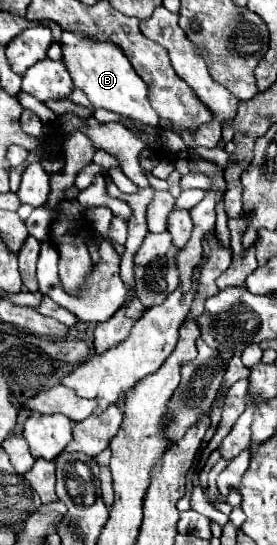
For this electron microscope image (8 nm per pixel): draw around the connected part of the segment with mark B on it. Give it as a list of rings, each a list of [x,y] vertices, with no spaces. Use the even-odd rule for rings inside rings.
[[[64,31],[62,53],[64,53],[62,61],[66,63],[74,85],[86,93],[86,97],[90,99],[94,107],[100,107],[118,115],[126,115],[144,127],[162,129],[160,119],[148,99],[148,85],[136,75],[126,55],[114,43],[100,43],[96,39],[84,39],[76,33]]]

